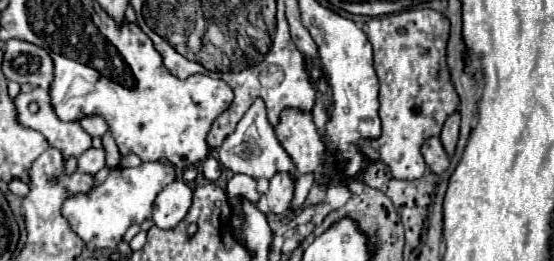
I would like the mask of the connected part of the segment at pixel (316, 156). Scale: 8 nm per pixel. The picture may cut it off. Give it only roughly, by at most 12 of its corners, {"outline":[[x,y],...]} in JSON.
{"outline":[[285,110],[277,140],[299,174],[311,174],[325,143],[313,114]]}

